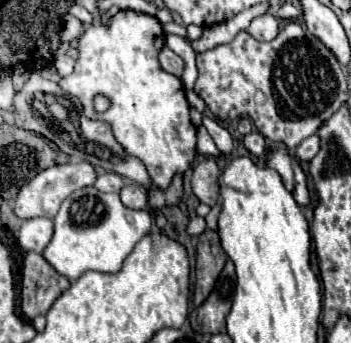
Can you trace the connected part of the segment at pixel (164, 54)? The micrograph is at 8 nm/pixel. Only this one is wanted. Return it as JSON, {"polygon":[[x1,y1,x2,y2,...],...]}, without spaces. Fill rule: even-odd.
{"polygon":[[167,46,159,54,159,62,161,62,163,70,167,70,169,74,175,74,175,76,181,76,183,74,183,68,185,68,183,58,179,54,175,54,173,50,169,50]]}

